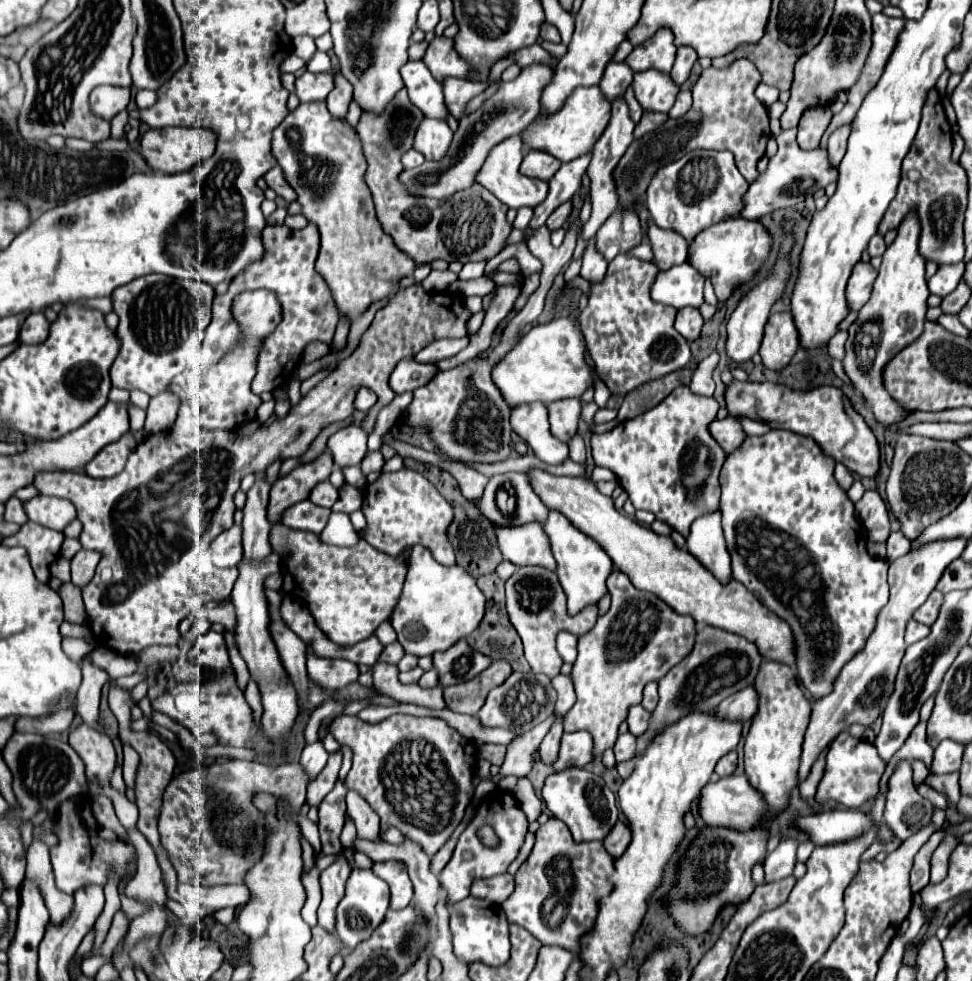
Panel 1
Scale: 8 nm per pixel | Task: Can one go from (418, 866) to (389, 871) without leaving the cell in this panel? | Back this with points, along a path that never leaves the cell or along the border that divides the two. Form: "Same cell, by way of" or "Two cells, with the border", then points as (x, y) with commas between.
Two cells, with the border (375, 862), (401, 861), (407, 865), (409, 878), (411, 879), (411, 882), (414, 886), (414, 896), (412, 899), (412, 903)

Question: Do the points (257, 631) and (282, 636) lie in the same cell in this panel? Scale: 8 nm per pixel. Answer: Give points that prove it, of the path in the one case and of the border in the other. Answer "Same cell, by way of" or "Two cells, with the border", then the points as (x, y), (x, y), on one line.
Two cells, with the border (264, 593), (270, 618), (268, 631), (271, 633), (276, 651), (279, 653), (280, 663), (283, 665), (284, 671), (287, 672), (288, 676)

